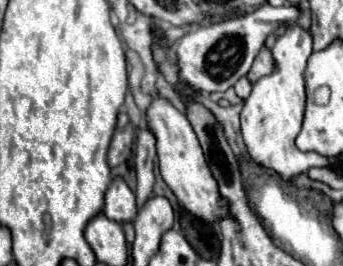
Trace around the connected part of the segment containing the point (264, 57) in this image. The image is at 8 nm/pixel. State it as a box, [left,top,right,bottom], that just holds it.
[247,48,273,82]

